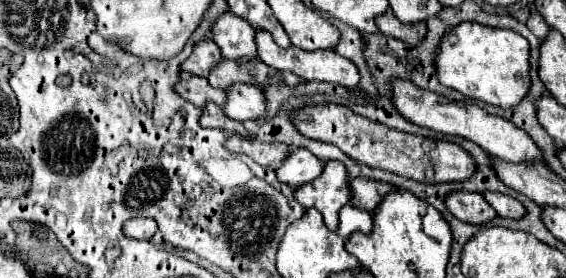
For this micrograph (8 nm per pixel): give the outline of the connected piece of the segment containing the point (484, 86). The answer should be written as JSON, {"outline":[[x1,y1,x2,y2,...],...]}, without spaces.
{"outline":[[458,23,444,33,434,67,442,85,456,89,476,101,486,101,490,105,510,109,518,105,530,89,528,57,528,41,514,31,486,27,480,23]]}

